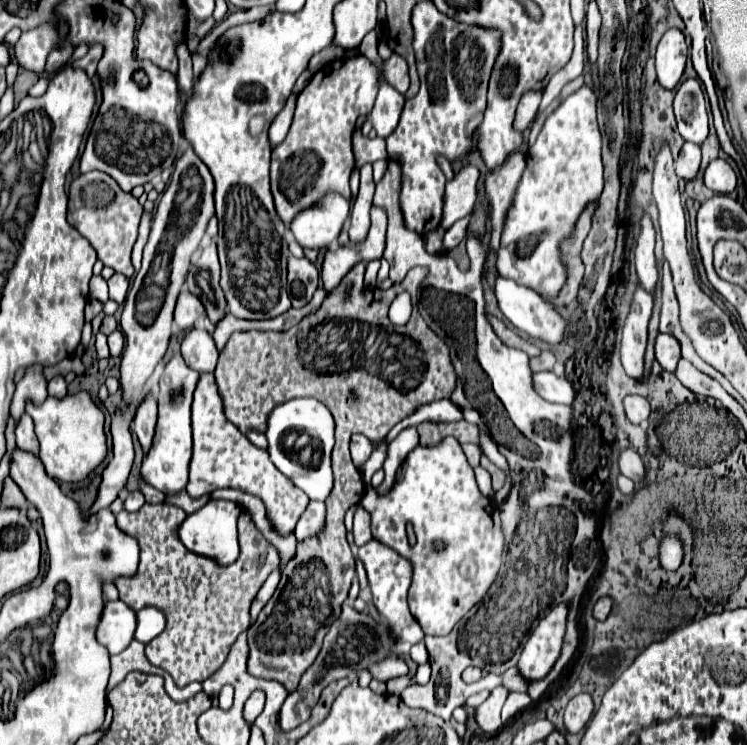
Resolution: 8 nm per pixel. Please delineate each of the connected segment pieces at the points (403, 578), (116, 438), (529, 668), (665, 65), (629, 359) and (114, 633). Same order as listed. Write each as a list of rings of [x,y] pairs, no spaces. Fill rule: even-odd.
[[[371,539],[366,545],[362,545],[358,549],[356,557],[364,563],[364,569],[368,573],[368,583],[372,589],[372,601],[374,601],[378,613],[384,617],[394,641],[398,641],[398,643],[420,643],[424,633],[422,633],[418,621],[414,621],[408,603],[406,603],[406,595],[408,595],[412,581],[410,561],[406,561],[404,557],[394,553],[394,549],[378,543],[375,539]]]
[[[124,407],[114,417],[114,423],[112,423],[112,429],[110,429],[110,433],[112,433],[112,453],[110,453],[110,459],[108,459],[104,471],[102,471],[102,481],[100,481],[100,487],[98,487],[96,501],[86,511],[88,515],[108,507],[128,483],[128,475],[130,475],[130,469],[132,469],[132,461],[134,461],[132,435],[128,431],[130,421],[132,421],[132,413]]]
[[[554,605],[552,611],[546,617],[542,617],[528,635],[528,641],[522,649],[522,657],[518,661],[518,669],[528,681],[546,677],[552,665],[556,663],[564,641],[566,615],[568,605]]]
[[[672,27],[662,35],[656,51],[656,73],[664,89],[674,89],[680,83],[686,65],[686,51],[688,47],[680,29]]]
[[[638,285],[630,305],[630,313],[622,327],[622,347],[620,347],[622,365],[626,373],[636,381],[642,379],[642,363],[644,363],[644,349],[648,335],[646,329],[650,313],[652,313],[652,295]]]
[[[108,601],[102,609],[102,621],[98,623],[98,643],[108,649],[110,655],[120,653],[134,639],[136,613],[122,605],[122,601]]]

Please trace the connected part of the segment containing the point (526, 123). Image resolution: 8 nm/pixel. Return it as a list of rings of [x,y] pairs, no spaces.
[[[528,91],[528,93],[522,95],[522,99],[518,103],[518,109],[516,109],[516,119],[514,119],[516,129],[526,131],[530,127],[532,119],[536,117],[540,99],[542,99],[542,91]]]

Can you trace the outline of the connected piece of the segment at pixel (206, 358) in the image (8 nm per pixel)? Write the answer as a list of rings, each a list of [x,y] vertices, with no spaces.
[[[202,327],[190,329],[182,339],[180,351],[186,365],[196,369],[198,373],[212,373],[216,369],[218,349],[214,345],[212,335],[206,329]]]

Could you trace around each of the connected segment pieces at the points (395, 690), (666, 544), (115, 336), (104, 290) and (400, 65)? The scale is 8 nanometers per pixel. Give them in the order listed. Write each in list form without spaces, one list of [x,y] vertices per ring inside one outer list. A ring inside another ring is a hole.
[[[396,677],[388,681],[388,693],[390,695],[400,695],[404,691],[404,687],[408,687],[412,683],[412,677]]]
[[[664,535],[658,545],[658,559],[664,571],[676,571],[682,563],[684,549],[678,535]]]
[[[114,331],[108,335],[108,347],[110,347],[110,355],[112,357],[118,357],[124,349],[124,335],[122,331]]]
[[[93,275],[89,283],[89,297],[98,299],[100,303],[108,301],[108,285],[102,275]]]
[[[393,53],[390,59],[384,61],[384,81],[394,89],[398,89],[400,93],[408,91],[410,81],[408,81],[408,65],[404,57],[398,57],[397,53]]]

